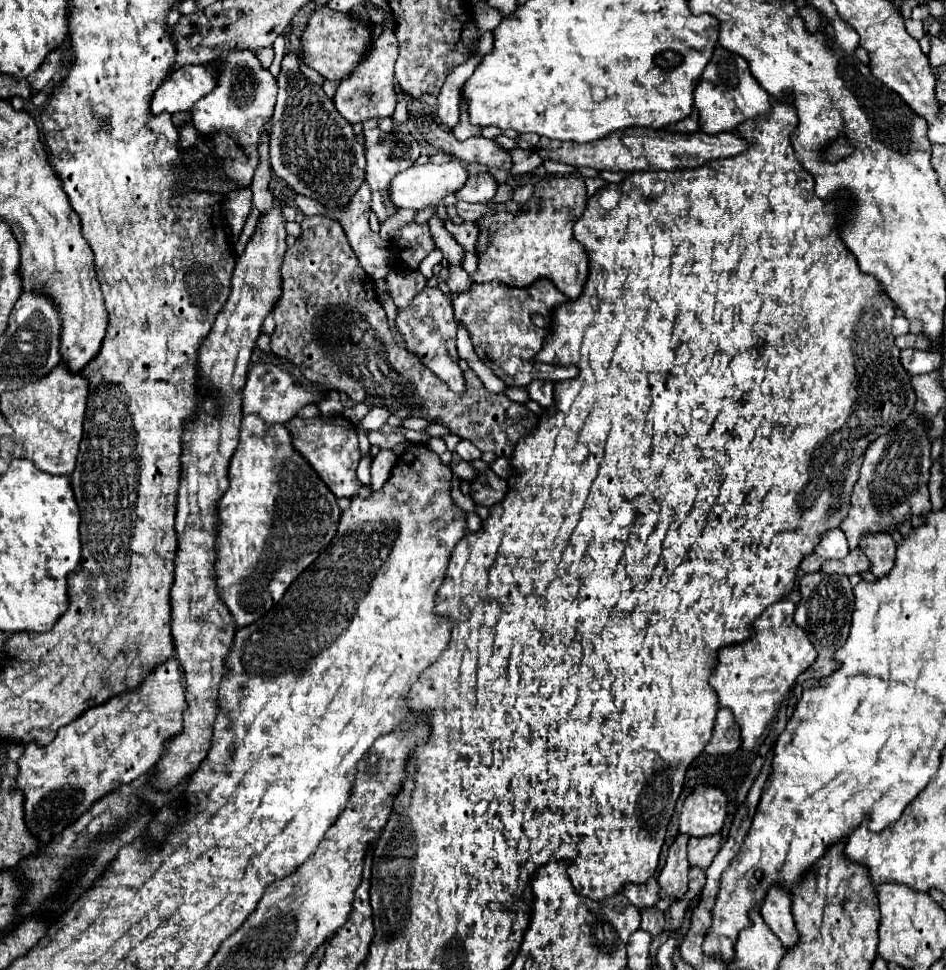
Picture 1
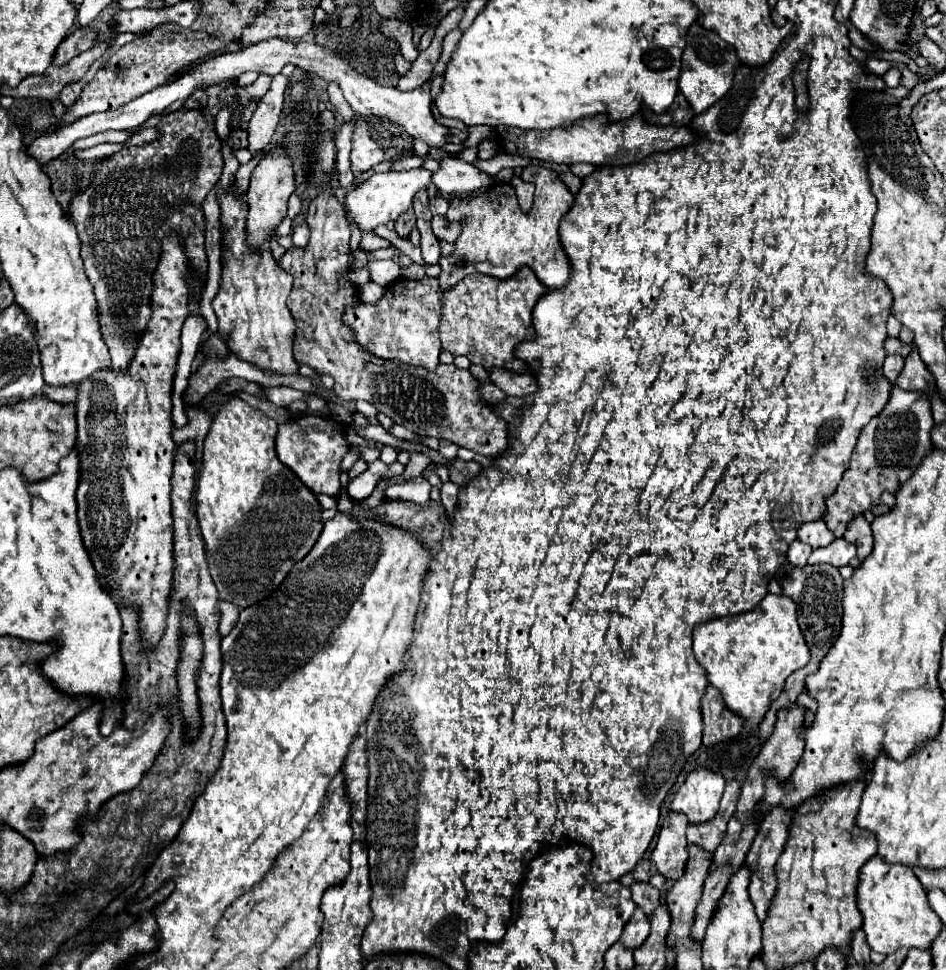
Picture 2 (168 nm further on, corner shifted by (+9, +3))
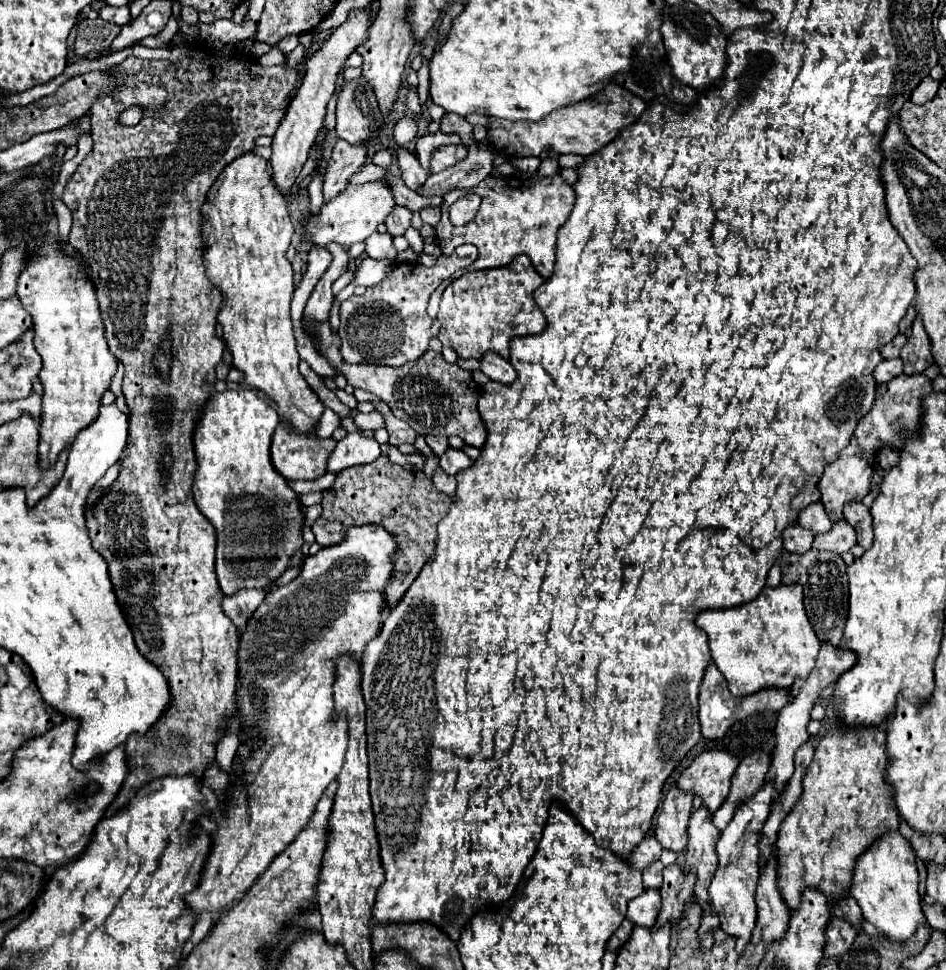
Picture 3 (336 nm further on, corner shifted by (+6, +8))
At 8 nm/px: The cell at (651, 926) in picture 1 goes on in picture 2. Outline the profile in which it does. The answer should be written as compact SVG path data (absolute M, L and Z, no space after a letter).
M633 883L631 893L633 893L633 901L637 903L637 907L643 909L647 917L651 917L653 911L661 905L661 893L647 883Z

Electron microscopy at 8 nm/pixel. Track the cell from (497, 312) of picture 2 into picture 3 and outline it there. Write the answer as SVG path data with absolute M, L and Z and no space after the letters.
M516 256L510 264L506 264L504 268L490 268L490 270L480 270L480 272L464 272L460 278L456 278L454 282L450 282L442 294L440 300L440 312L438 312L438 320L442 324L440 328L440 342L444 346L450 346L456 350L456 354L460 358L476 358L480 360L482 354L496 352L502 358L508 360L510 352L508 352L508 344L514 336L518 334L540 334L546 328L546 318L542 314L542 310L536 306L532 294L534 290L544 282L544 278L534 270L532 262L528 256Z

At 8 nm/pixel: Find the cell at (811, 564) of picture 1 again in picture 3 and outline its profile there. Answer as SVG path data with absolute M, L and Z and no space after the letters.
M794 522L792 526L786 526L782 532L782 540L784 540L784 550L786 552L794 552L794 554L804 554L812 548L812 540L814 534L806 528L802 528L798 522Z

